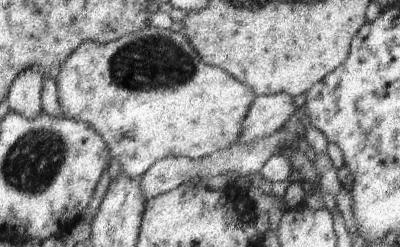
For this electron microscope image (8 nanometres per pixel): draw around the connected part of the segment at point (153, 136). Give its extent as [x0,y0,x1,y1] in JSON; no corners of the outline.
[55,29,257,179]

